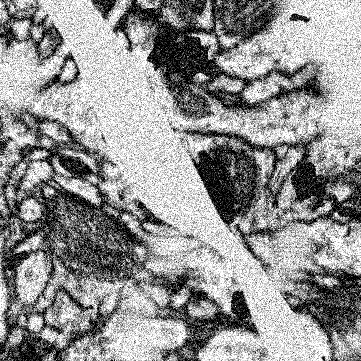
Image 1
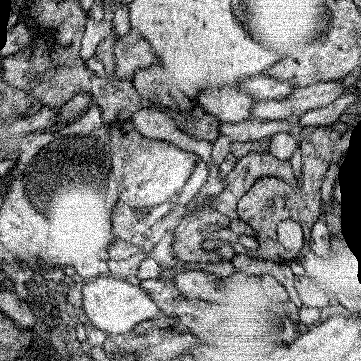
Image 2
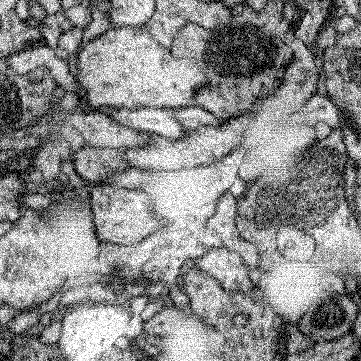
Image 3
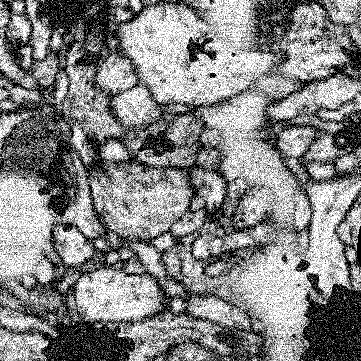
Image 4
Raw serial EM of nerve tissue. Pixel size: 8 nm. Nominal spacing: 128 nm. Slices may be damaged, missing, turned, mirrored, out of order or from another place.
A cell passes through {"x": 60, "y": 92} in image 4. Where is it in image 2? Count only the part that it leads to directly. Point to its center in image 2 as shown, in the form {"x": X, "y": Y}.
{"x": 94, "y": 32}

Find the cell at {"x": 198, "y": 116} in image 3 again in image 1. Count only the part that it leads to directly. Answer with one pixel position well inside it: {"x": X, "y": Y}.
{"x": 224, "y": 84}

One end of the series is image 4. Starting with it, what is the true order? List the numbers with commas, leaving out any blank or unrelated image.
4, 2, 3, 1

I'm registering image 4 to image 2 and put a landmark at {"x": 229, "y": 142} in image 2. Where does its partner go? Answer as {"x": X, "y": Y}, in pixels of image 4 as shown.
{"x": 203, "y": 147}

